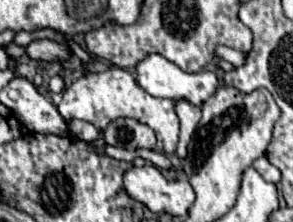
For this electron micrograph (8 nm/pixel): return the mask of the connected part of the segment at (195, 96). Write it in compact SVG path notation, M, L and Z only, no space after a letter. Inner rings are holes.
M146 54L138 64L136 64L136 84L140 88L144 88L148 94L158 96L158 98L174 98L174 100L186 100L194 106L202 106L212 94L214 90L220 86L218 74L214 70L208 72L196 72L196 74L188 74L182 72L176 64L172 64L170 60L166 60L160 54Z

